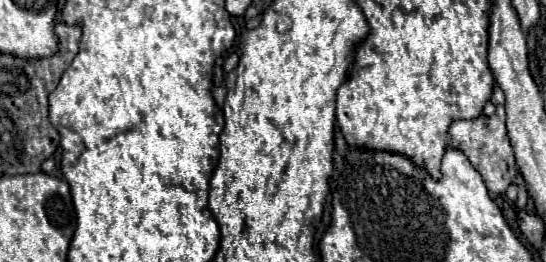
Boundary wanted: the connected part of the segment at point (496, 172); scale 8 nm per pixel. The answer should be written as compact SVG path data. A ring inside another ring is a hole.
M496 106L496 112L490 116L490 120L454 120L448 130L452 138L452 146L460 148L472 162L472 166L482 174L486 186L490 192L504 194L508 184L516 180L514 174L514 152L506 130L506 114L504 106Z

